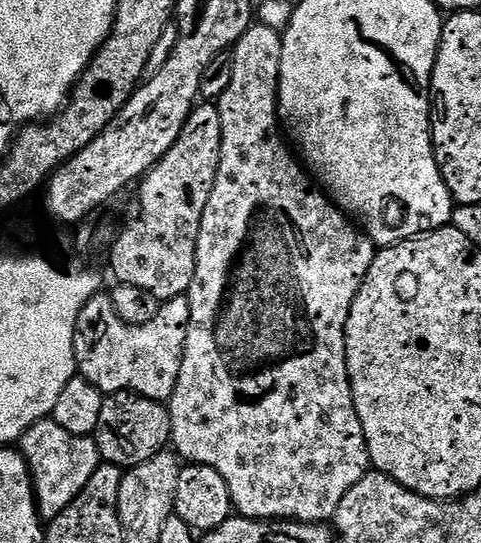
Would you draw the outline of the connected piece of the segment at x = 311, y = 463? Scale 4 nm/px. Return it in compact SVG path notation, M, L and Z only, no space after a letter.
M257 21L254 22L254 27L247 28L245 32L242 30L236 36L236 43L231 48L234 59L231 85L228 85L226 91L216 100L219 125L223 129L221 160L215 177L215 189L211 189L207 209L203 209L203 225L199 225L195 277L187 292L191 309L187 341L179 369L179 381L175 385L173 396L167 400L167 406L171 413L173 430L171 443L174 448L177 446L176 454L190 464L215 469L215 473L219 473L219 477L227 481L234 508L244 518L325 523L336 516L343 497L347 497L347 493L371 467L363 425L357 416L347 373L345 326L351 305L373 264L375 245L364 231L350 222L345 212L324 191L315 186L314 180L303 170L302 164L295 158L279 130L277 86L279 65L283 61L281 37L282 32Z

